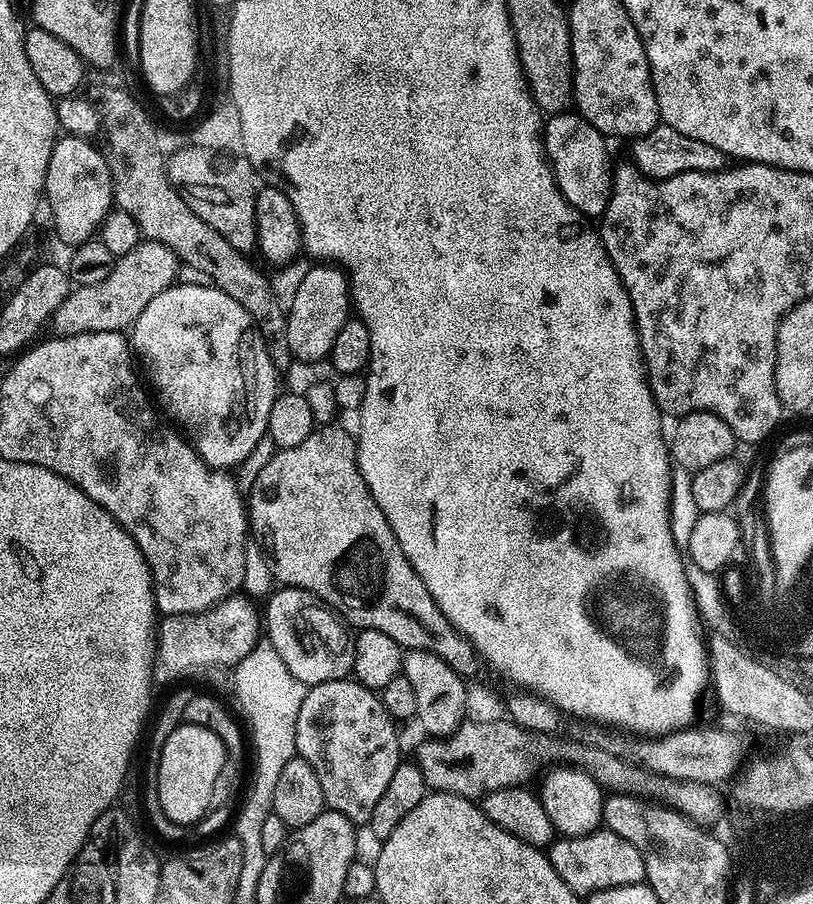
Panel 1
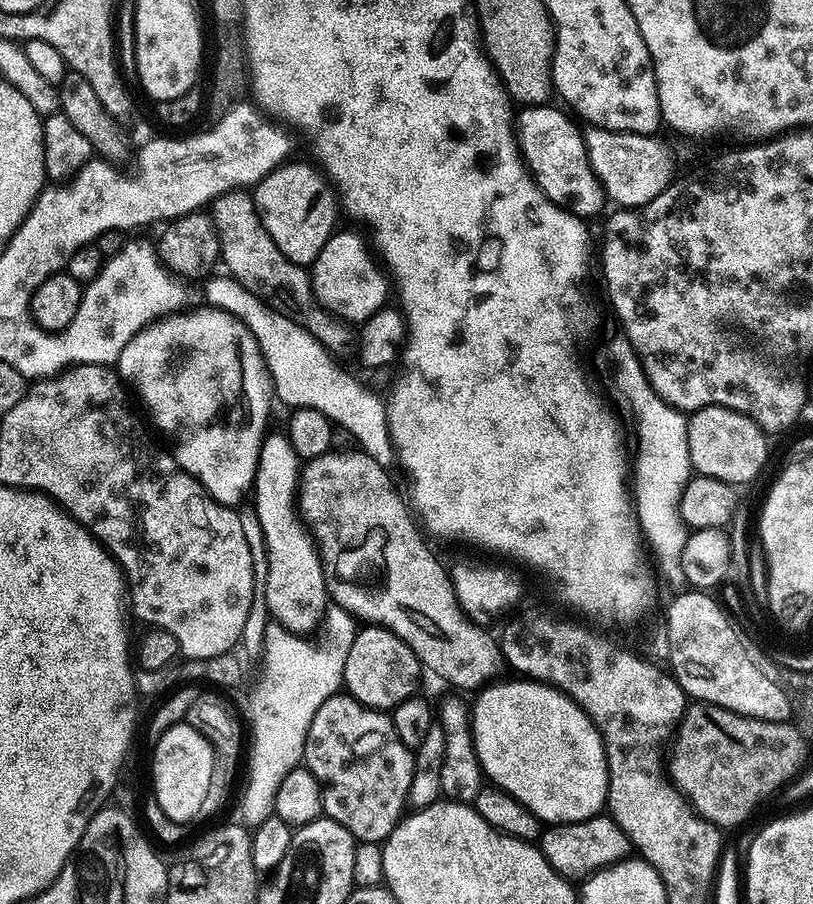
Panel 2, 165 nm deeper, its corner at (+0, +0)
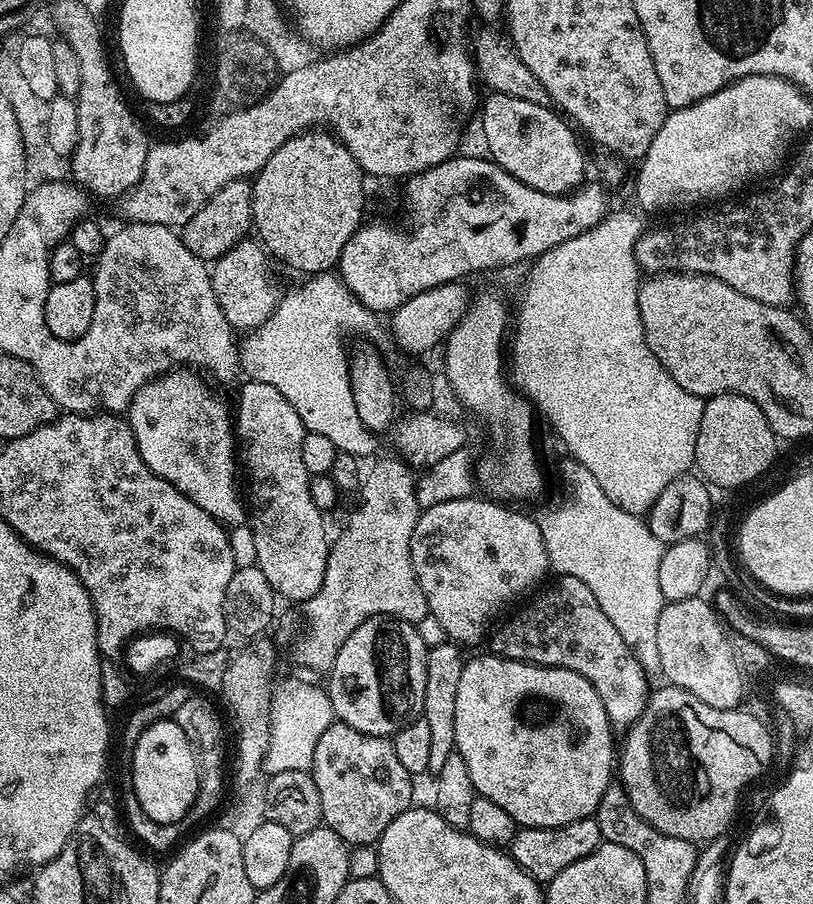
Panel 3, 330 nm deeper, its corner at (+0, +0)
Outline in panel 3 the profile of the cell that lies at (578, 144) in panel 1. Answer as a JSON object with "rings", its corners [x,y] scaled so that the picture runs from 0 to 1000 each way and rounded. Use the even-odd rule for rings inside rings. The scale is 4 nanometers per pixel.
{"rings":[[[614,104],[601,107],[597,115],[594,112],[588,129],[605,180],[637,197],[637,201],[667,210],[667,215],[696,217],[720,202],[718,168],[708,156],[710,147],[692,127],[668,115],[642,113],[642,108]]]}

